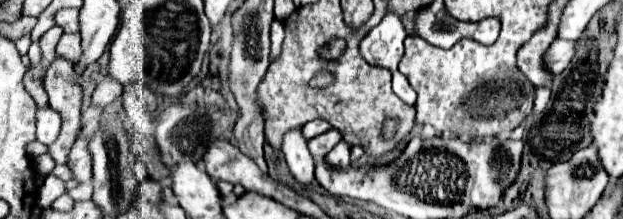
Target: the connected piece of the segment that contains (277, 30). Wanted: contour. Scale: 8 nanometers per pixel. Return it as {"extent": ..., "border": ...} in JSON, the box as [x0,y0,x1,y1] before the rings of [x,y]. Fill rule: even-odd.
{"extent":[272,21,284,59],"border":[[[274,21],[272,23],[272,59],[278,57],[280,53],[280,47],[282,47],[282,41],[284,41],[284,27],[282,27],[282,21]]]}

